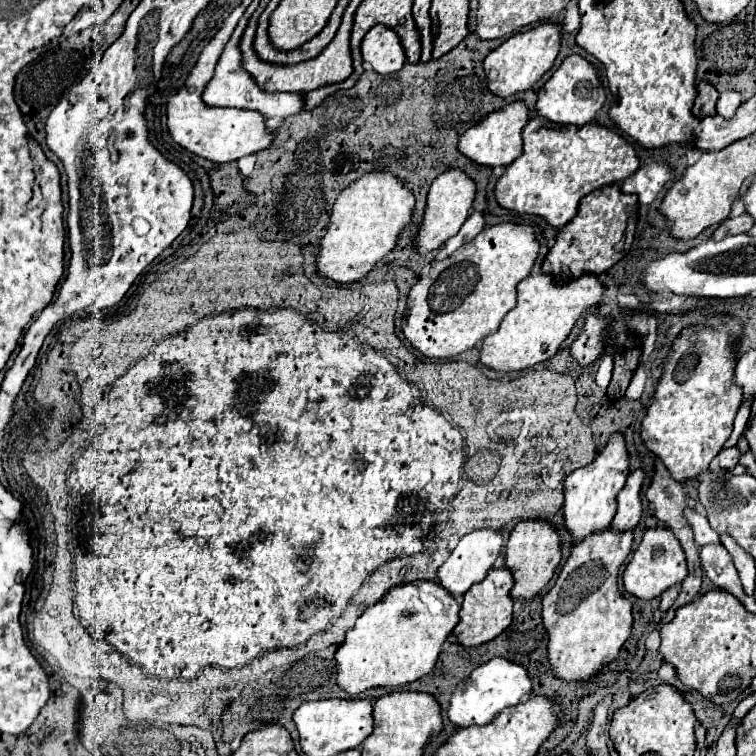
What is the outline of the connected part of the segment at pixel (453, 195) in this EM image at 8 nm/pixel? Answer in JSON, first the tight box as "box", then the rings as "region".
{"box":[412,170,476,254],"region":[[[446,170],[446,172],[442,172],[432,182],[432,186],[428,190],[424,218],[420,222],[418,232],[412,236],[412,248],[418,254],[426,254],[426,252],[432,252],[432,250],[440,248],[450,236],[454,236],[460,230],[460,226],[470,216],[474,196],[476,196],[476,184],[464,172],[460,172],[460,170]]]}

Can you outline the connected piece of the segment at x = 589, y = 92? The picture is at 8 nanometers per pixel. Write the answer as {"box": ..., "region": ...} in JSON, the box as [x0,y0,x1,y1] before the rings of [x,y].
{"box":[536,56,606,126],"region":[[[568,56],[562,66],[552,74],[552,78],[540,88],[538,100],[536,100],[536,114],[554,122],[554,124],[572,124],[572,126],[586,126],[594,122],[596,112],[602,108],[606,100],[604,88],[600,86],[600,80],[596,76],[596,70],[590,62],[586,62],[582,56]]]}

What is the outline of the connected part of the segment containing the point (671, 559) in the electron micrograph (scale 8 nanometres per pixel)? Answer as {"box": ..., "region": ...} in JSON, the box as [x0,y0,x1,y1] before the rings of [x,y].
{"box":[622,528,686,600],"region":[[[650,528],[644,532],[644,538],[640,546],[636,548],[634,556],[624,568],[622,580],[624,580],[624,590],[640,600],[652,600],[658,598],[666,588],[680,584],[686,578],[686,558],[680,542],[674,538],[674,534],[668,528]]]}

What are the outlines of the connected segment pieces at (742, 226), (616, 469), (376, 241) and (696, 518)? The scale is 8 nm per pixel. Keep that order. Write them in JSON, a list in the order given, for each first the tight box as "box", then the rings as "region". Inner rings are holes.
[{"box":[712,214,754,240],"region":[[[740,214],[736,218],[726,218],[712,234],[712,240],[722,240],[724,236],[730,236],[730,234],[744,234],[748,232],[750,228],[754,226],[754,220],[746,214]]]},{"box":[564,434,628,544],"region":[[[620,434],[610,436],[604,450],[596,456],[596,460],[584,468],[574,470],[564,480],[564,526],[572,536],[572,542],[578,544],[590,534],[604,532],[616,512],[616,496],[622,490],[622,484],[628,478],[628,452],[624,438]]]},{"box":[316,172,414,282],"region":[[[370,172],[346,186],[330,214],[330,222],[320,240],[316,272],[334,282],[360,282],[376,262],[380,262],[394,246],[396,236],[410,222],[414,210],[414,194],[400,184],[390,172]]]},{"box":[684,508,720,546],"region":[[[684,508],[684,518],[686,518],[688,526],[690,526],[692,532],[694,532],[696,546],[704,546],[704,544],[716,544],[716,542],[720,542],[718,534],[710,528],[706,516],[698,514],[698,512],[692,510],[692,508]]]}]

